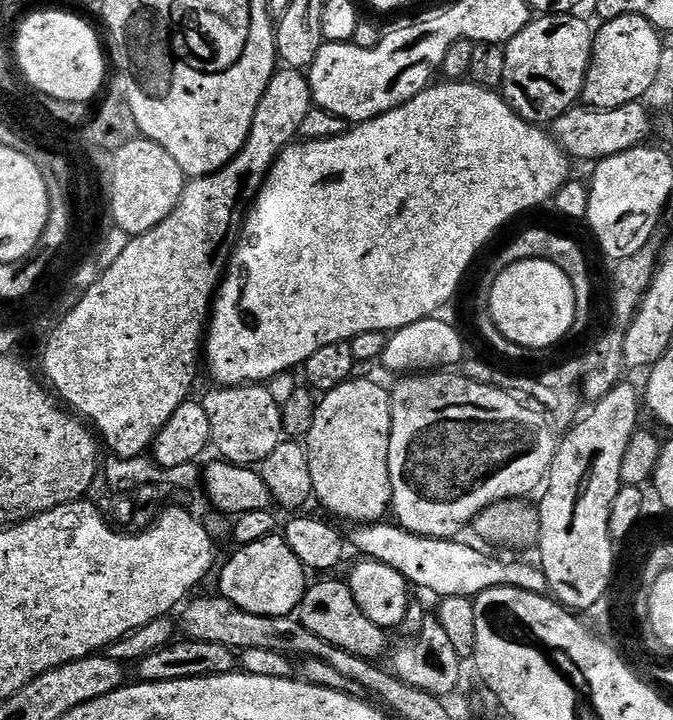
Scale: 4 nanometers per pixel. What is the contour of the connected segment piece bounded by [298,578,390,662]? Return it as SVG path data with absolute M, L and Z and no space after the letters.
M320 578L316 584L309 583L304 591L304 597L298 609L298 619L302 626L310 630L311 633L325 639L326 642L348 651L352 655L360 656L364 660L371 662L379 661L379 656L389 651L389 633L378 627L354 602L354 594L350 586L343 580L326 580L330 578Z

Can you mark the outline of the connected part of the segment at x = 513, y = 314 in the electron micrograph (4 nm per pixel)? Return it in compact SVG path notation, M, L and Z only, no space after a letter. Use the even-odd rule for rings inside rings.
M522 260L498 274L486 301L488 313L501 334L518 347L533 350L552 348L559 340L569 338L575 322L576 299L570 278L554 262Z

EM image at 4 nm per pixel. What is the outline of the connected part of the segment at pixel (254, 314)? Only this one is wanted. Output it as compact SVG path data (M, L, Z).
M436 82L431 86L419 92L414 98L410 98L410 102L406 102L401 108L390 110L386 114L382 114L373 120L367 120L364 124L357 124L349 127L343 136L335 136L329 140L304 140L303 142L293 142L280 153L280 157L274 162L274 166L270 170L270 174L264 179L264 184L260 187L260 192L256 195L255 201L247 213L242 229L242 235L232 253L231 260L228 261L228 271L225 272L223 280L220 281L220 291L216 293L216 299L212 301L212 311L206 329L206 339L202 345L203 355L206 357L206 368L208 364L208 372L216 379L215 383L220 386L231 386L234 384L264 384L269 380L273 380L278 374L283 372L292 372L301 366L304 366L312 354L315 354L324 346L342 343L344 341L351 342L358 334L366 334L366 330L378 330L379 332L393 333L400 328L410 326L419 320L426 320L437 315L436 312L452 295L456 292L456 287L460 284L460 279L464 276L464 271L472 264L472 259L479 254L484 248L484 243L499 230L503 224L511 222L515 216L520 216L523 212L528 212L531 208L536 208L539 204L544 204L556 197L558 192L562 190L565 183L570 180L568 174L568 163L570 157L567 152L562 151L556 145L555 140L543 127L533 126L529 120L524 120L516 113L509 104L504 101L503 95L499 91L483 88L471 82Z

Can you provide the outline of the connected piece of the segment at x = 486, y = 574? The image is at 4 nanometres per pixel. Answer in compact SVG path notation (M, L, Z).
M377 522L374 524L357 525L350 536L349 545L360 552L359 555L367 559L382 562L402 574L413 587L420 587L443 597L466 597L473 599L480 593L498 586L516 587L528 592L545 595L549 591L546 576L535 563L522 562L519 565L514 562L502 562L494 560L490 555L457 539L430 539L428 536L418 536L392 522Z

